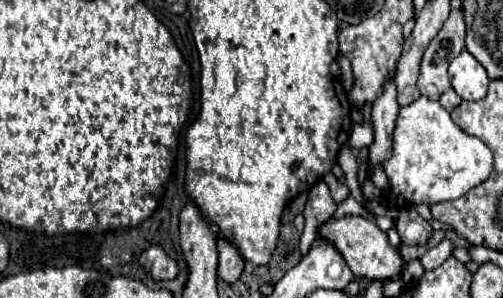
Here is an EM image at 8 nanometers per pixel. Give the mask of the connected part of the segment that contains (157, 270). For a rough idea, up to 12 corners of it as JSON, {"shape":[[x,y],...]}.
{"shape":[[154,245],[140,255],[140,265],[156,279],[176,279],[178,263]]}

